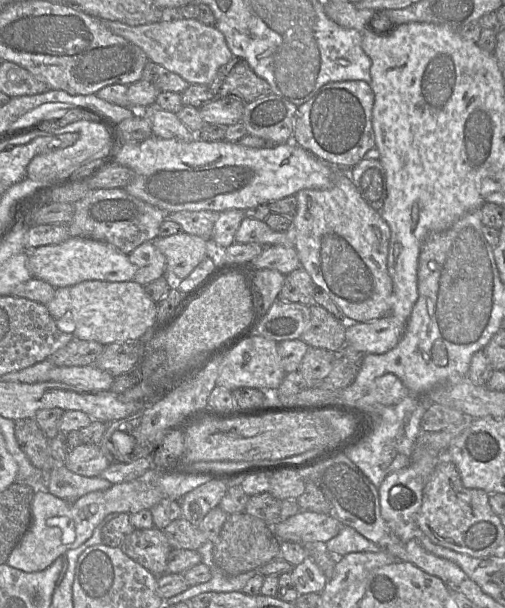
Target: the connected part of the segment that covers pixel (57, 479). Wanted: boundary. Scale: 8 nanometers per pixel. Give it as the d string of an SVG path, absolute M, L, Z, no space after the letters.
M64 465L54 466L48 475L49 493L66 501L75 501L93 491L106 490L111 485L101 477L84 477L73 473Z

